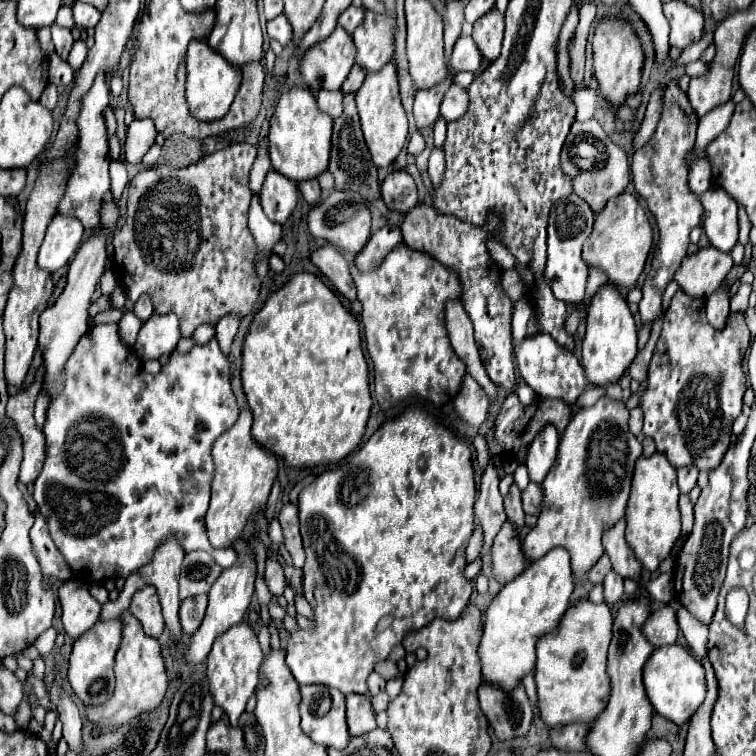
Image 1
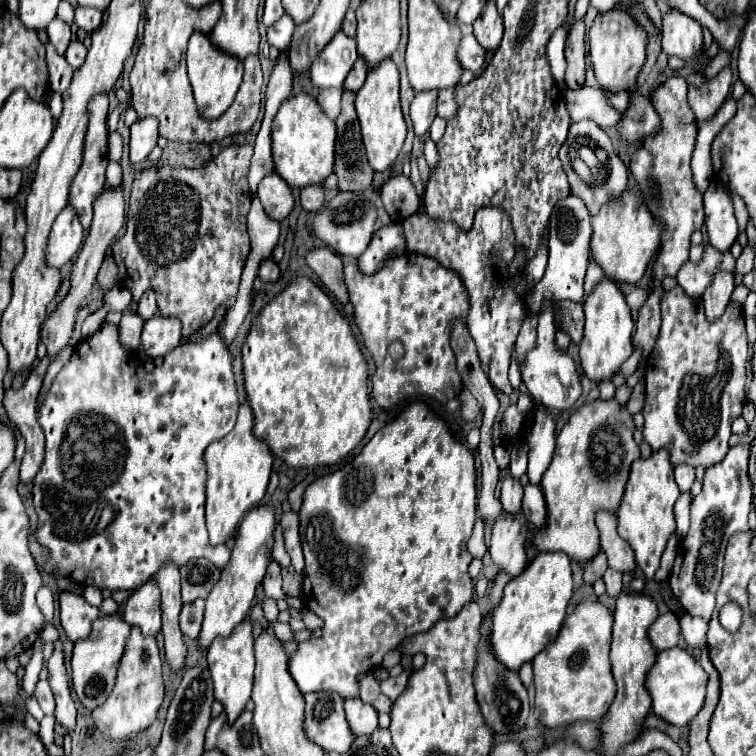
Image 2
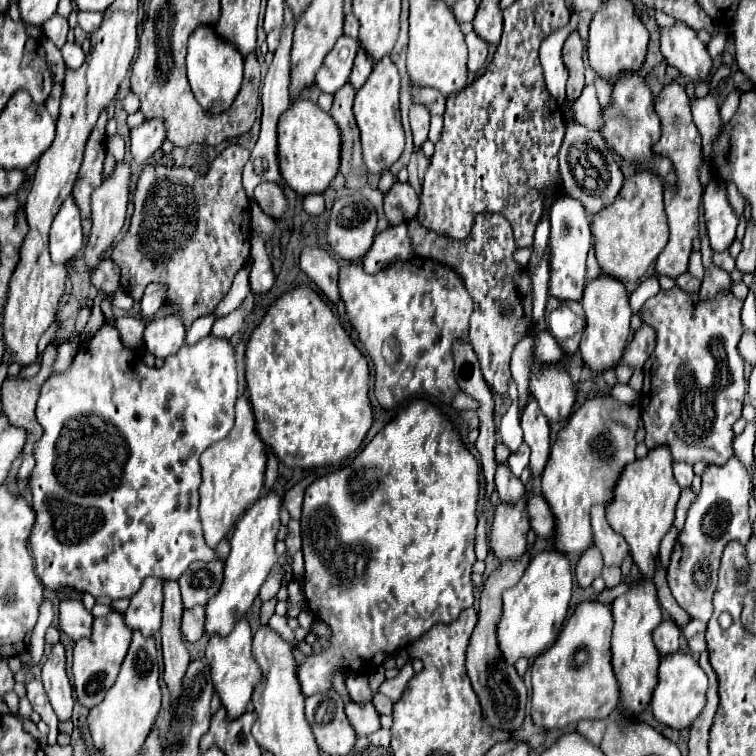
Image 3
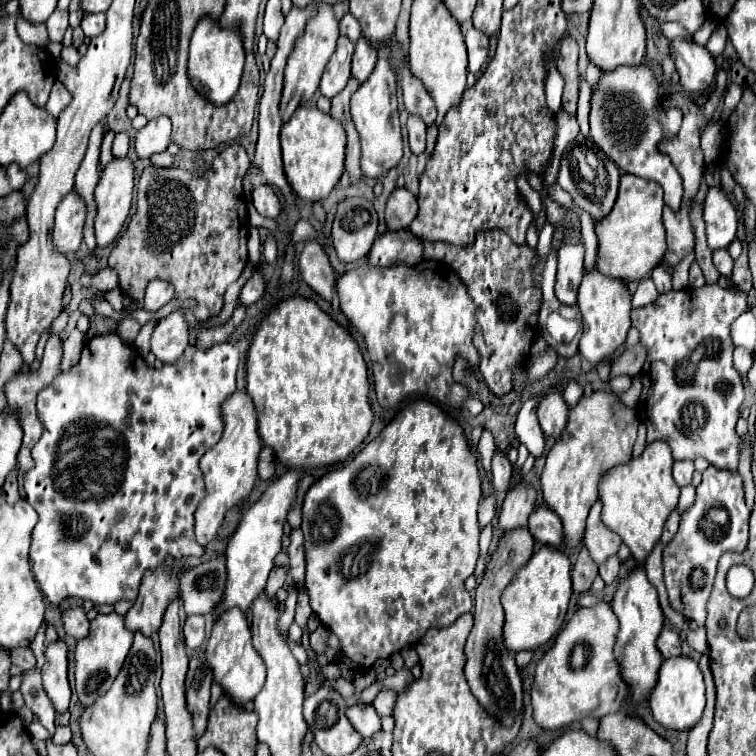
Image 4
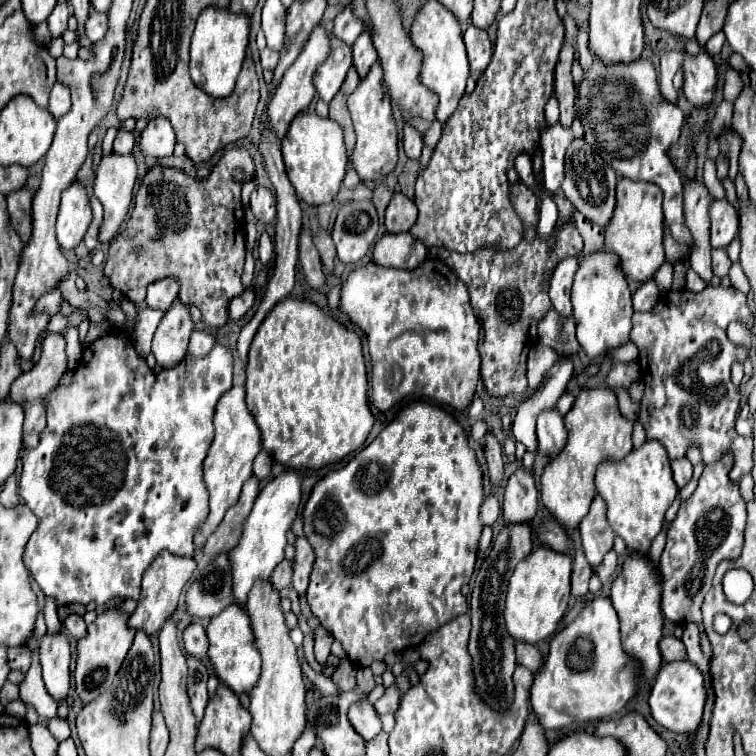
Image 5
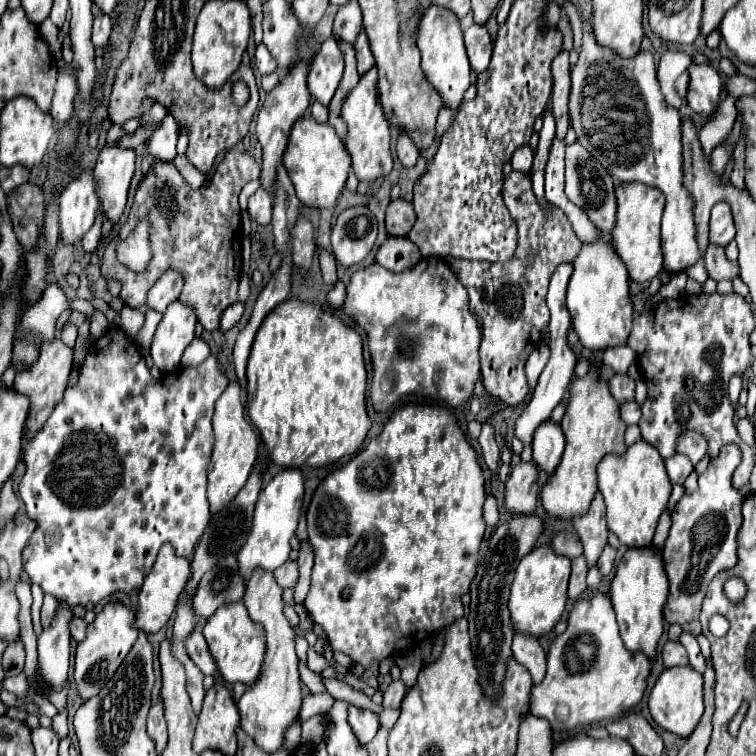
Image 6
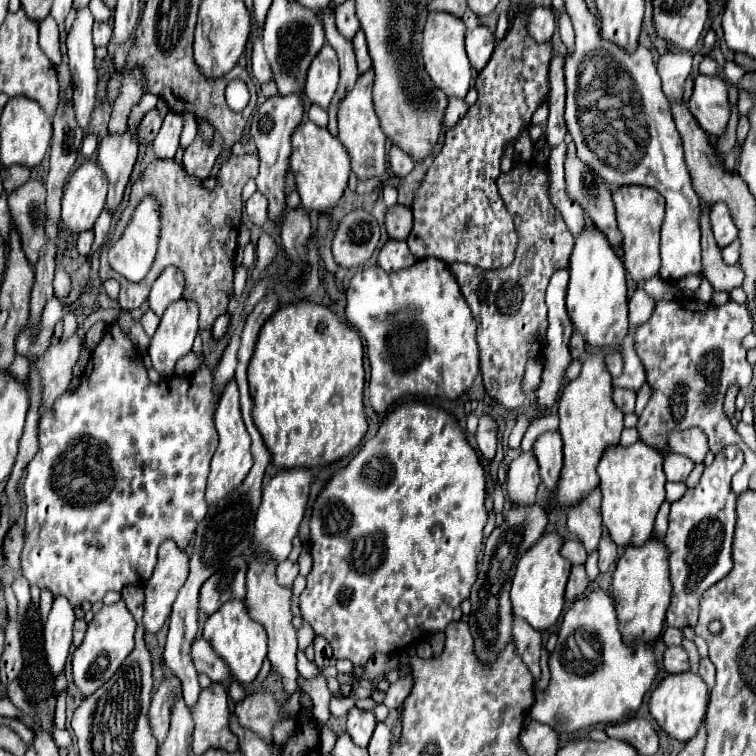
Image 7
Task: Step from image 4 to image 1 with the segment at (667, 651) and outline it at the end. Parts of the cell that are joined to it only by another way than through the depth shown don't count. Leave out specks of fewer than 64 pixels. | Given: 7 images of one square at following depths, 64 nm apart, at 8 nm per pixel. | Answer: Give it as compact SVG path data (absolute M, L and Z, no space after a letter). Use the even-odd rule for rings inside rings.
M664 606L662 610L656 610L650 614L650 618L644 624L644 636L654 648L676 644L678 636L678 622L672 606Z

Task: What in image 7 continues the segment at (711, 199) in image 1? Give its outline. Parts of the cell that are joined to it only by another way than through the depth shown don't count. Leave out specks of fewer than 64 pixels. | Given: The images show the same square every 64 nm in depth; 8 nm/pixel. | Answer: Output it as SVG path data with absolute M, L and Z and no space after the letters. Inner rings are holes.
M716 202L712 206L710 222L712 222L712 232L716 238L716 244L720 248L726 248L730 242L734 242L738 238L738 228L734 224L732 212L724 202Z

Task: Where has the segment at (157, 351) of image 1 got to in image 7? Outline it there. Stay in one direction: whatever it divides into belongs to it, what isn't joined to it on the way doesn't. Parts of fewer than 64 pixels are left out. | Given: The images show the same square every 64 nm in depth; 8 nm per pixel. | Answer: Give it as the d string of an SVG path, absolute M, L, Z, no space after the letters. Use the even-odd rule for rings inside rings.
M192 300L172 302L150 340L150 360L162 378L170 378L174 364L186 356L198 334L198 306Z

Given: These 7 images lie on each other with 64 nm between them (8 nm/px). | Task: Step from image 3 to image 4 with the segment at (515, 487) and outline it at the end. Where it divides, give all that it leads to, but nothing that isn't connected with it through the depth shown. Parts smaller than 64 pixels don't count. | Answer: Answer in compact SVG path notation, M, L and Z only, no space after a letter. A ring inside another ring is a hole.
M496 448L492 456L492 486L496 492L506 492L512 480L510 460Z

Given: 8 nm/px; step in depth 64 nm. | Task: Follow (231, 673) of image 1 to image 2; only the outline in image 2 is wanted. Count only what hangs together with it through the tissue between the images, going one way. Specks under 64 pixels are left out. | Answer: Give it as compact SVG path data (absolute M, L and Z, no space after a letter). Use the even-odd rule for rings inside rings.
M248 620L240 622L228 638L214 638L212 644L208 646L208 670L212 674L214 682L214 698L222 702L228 722L232 724L242 712L246 702L250 700L252 694L252 684L254 684L254 656L252 656L252 624Z

